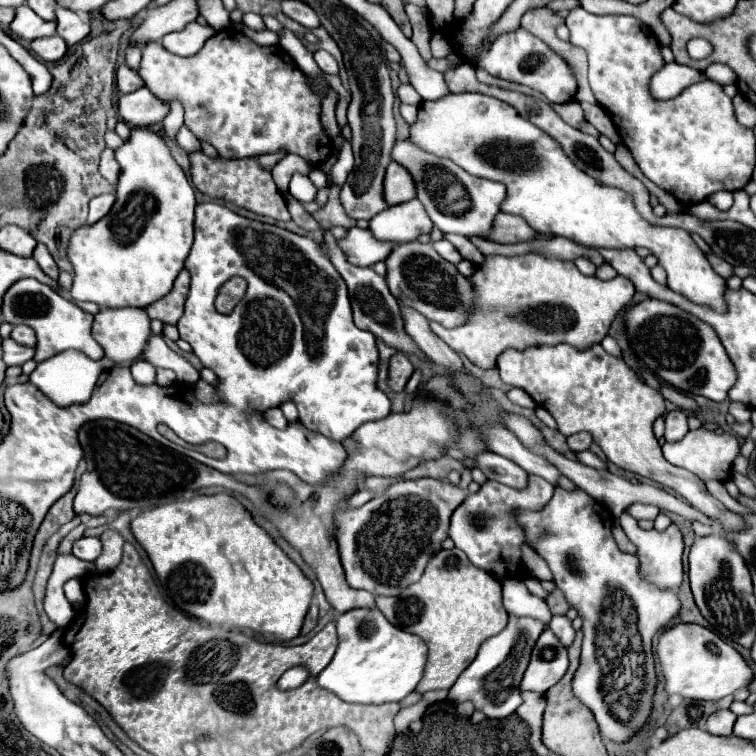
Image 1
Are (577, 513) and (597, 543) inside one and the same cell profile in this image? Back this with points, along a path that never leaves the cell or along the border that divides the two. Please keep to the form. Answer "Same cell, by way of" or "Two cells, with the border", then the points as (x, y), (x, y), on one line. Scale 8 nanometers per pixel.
Same cell, by way of (583, 527)

